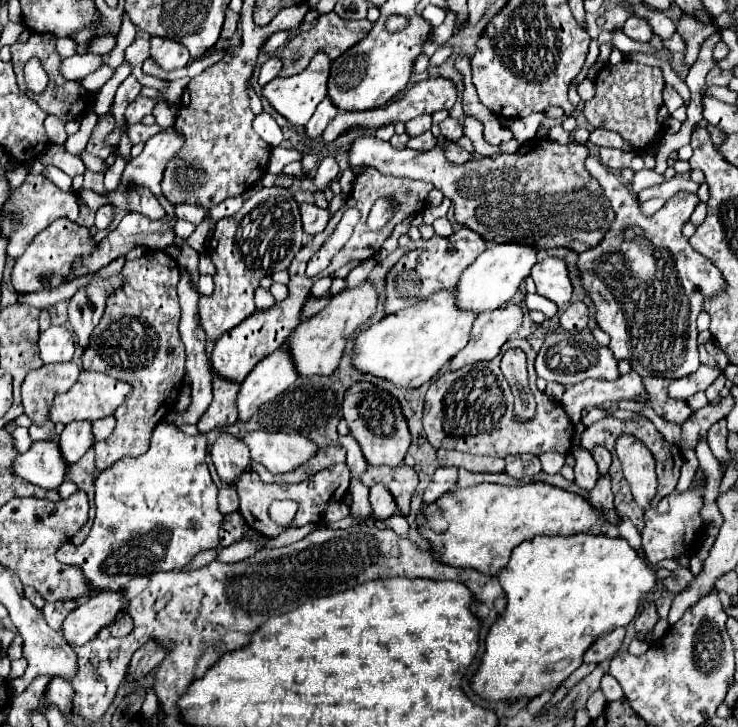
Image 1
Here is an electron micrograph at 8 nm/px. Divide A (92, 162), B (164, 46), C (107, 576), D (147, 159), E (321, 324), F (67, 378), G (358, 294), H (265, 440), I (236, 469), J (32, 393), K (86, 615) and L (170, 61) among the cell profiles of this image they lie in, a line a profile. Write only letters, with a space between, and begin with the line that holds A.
A
B L
C
D
E G
F J
H
I
K

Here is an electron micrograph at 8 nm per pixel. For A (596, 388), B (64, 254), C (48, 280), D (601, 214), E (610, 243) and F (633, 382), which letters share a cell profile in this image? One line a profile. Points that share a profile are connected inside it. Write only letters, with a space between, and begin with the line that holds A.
A F
B C
D
E

